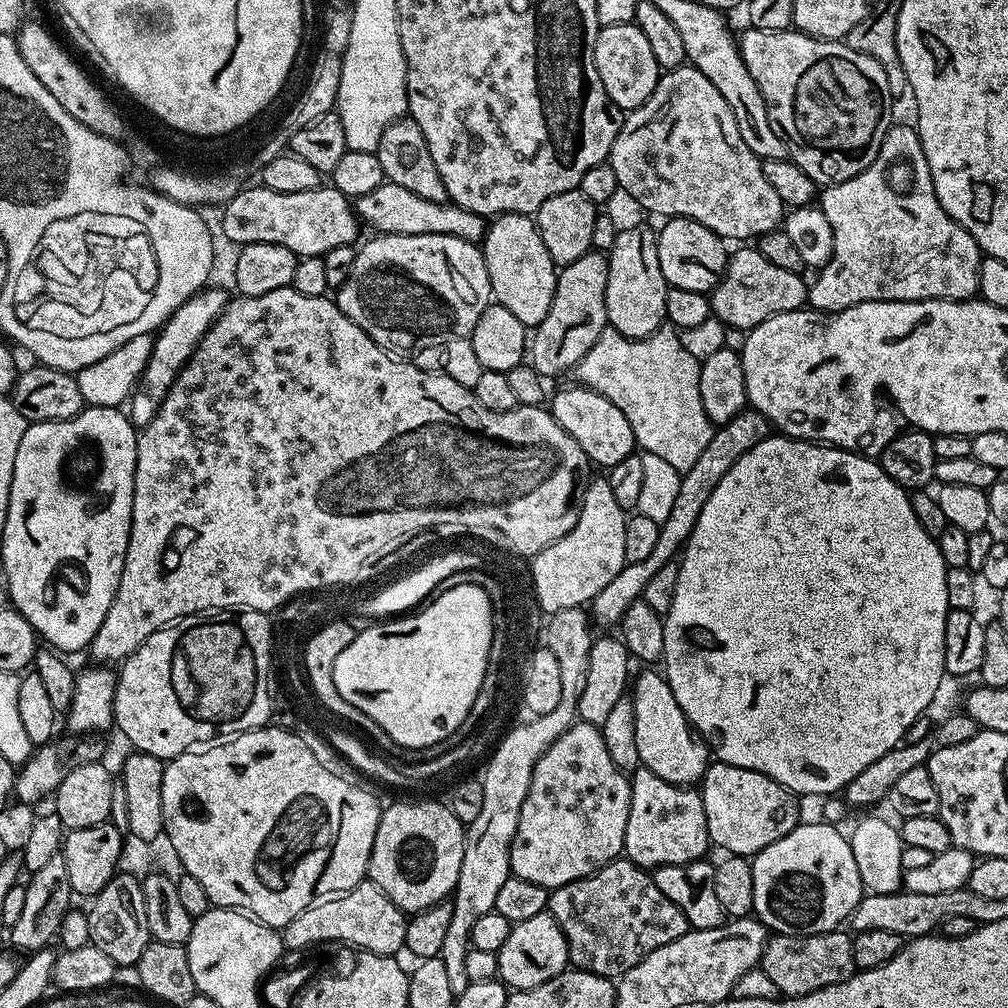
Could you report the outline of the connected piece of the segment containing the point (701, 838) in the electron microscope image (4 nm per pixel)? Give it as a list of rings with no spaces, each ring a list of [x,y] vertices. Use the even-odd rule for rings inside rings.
[[[643,766],[630,779],[630,818],[626,818],[623,855],[645,870],[705,859],[710,841],[703,795],[695,787],[666,782]]]

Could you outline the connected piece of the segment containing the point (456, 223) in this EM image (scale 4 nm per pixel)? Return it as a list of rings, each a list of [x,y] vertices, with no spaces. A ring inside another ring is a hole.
[[[379,184],[370,194],[355,197],[356,215],[376,234],[385,236],[417,236],[418,234],[446,234],[479,245],[486,231],[485,217],[459,208],[451,202],[430,202],[397,184]],[[368,223],[368,224],[367,224]]]

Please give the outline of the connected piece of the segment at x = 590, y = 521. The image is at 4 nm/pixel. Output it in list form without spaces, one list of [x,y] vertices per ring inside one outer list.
[[[600,478],[586,488],[578,504],[574,527],[558,542],[531,557],[531,591],[540,604],[541,613],[551,614],[567,608],[591,605],[594,597],[608,583],[614,582],[614,574],[618,574],[618,570],[625,566],[626,512],[614,499],[607,479]]]

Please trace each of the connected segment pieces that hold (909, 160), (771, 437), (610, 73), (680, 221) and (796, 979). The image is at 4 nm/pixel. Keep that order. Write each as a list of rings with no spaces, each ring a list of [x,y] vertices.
[[[893,123],[878,150],[878,158],[874,158],[874,162],[870,162],[870,166],[866,166],[866,170],[862,170],[862,174],[841,184],[827,185],[819,193],[818,207],[826,214],[826,222],[830,222],[830,230],[834,230],[834,250],[828,265],[815,273],[816,281],[811,281],[808,290],[807,303],[815,311],[821,314],[831,314],[846,310],[855,304],[874,302],[875,300],[971,300],[979,293],[981,250],[971,234],[958,222],[954,222],[950,218],[950,214],[946,214],[946,210],[942,210],[942,202],[938,202],[938,194],[934,194],[932,171],[926,162],[926,154],[922,150],[920,134],[911,123]]]
[[[769,434],[763,440],[759,440],[750,451],[742,454],[742,458],[738,458],[738,462],[734,462],[734,466],[730,466],[730,470],[726,470],[722,482],[718,482],[718,486],[714,486],[714,494],[710,494],[710,502],[706,502],[706,506],[702,508],[702,514],[698,514],[698,526],[694,526],[678,560],[680,585],[674,590],[674,602],[670,606],[667,616],[663,617],[665,646],[662,672],[667,679],[670,690],[674,690],[674,698],[678,698],[678,706],[682,706],[688,723],[711,745],[714,749],[715,759],[719,763],[761,772],[762,775],[769,776],[771,780],[778,781],[789,792],[799,794],[801,797],[803,797],[802,795],[828,796],[831,792],[839,793],[854,778],[858,778],[858,774],[862,774],[862,770],[866,770],[866,766],[870,766],[870,762],[878,762],[878,758],[882,758],[882,754],[898,747],[901,741],[907,737],[913,722],[929,711],[927,708],[931,706],[932,699],[935,698],[936,691],[940,688],[940,683],[946,680],[943,648],[946,646],[946,620],[950,611],[950,604],[948,604],[950,569],[944,564],[939,543],[933,536],[926,534],[926,530],[922,530],[918,518],[914,518],[914,510],[910,506],[908,497],[909,493],[900,485],[895,484],[880,469],[880,465],[875,459],[862,456],[858,452],[846,452],[842,448],[825,446],[820,442],[794,440],[791,436],[783,434]]]
[[[634,22],[601,27],[596,36],[594,62],[598,78],[602,78],[602,86],[606,86],[606,94],[610,94],[610,98],[621,110],[642,106],[642,102],[654,94],[654,86],[662,75],[662,69],[650,50],[650,42],[646,42],[646,34],[642,34]]]
[[[673,216],[665,219],[656,232],[658,246],[658,262],[662,266],[662,274],[668,285],[682,290],[698,290],[705,294],[720,283],[724,275],[724,267],[728,265],[729,245],[724,237],[714,234],[702,222],[694,222],[690,218]]]
[[[847,931],[823,932],[813,936],[769,935],[758,967],[778,986],[780,996],[805,996],[848,980],[858,971],[854,962],[852,936]]]

